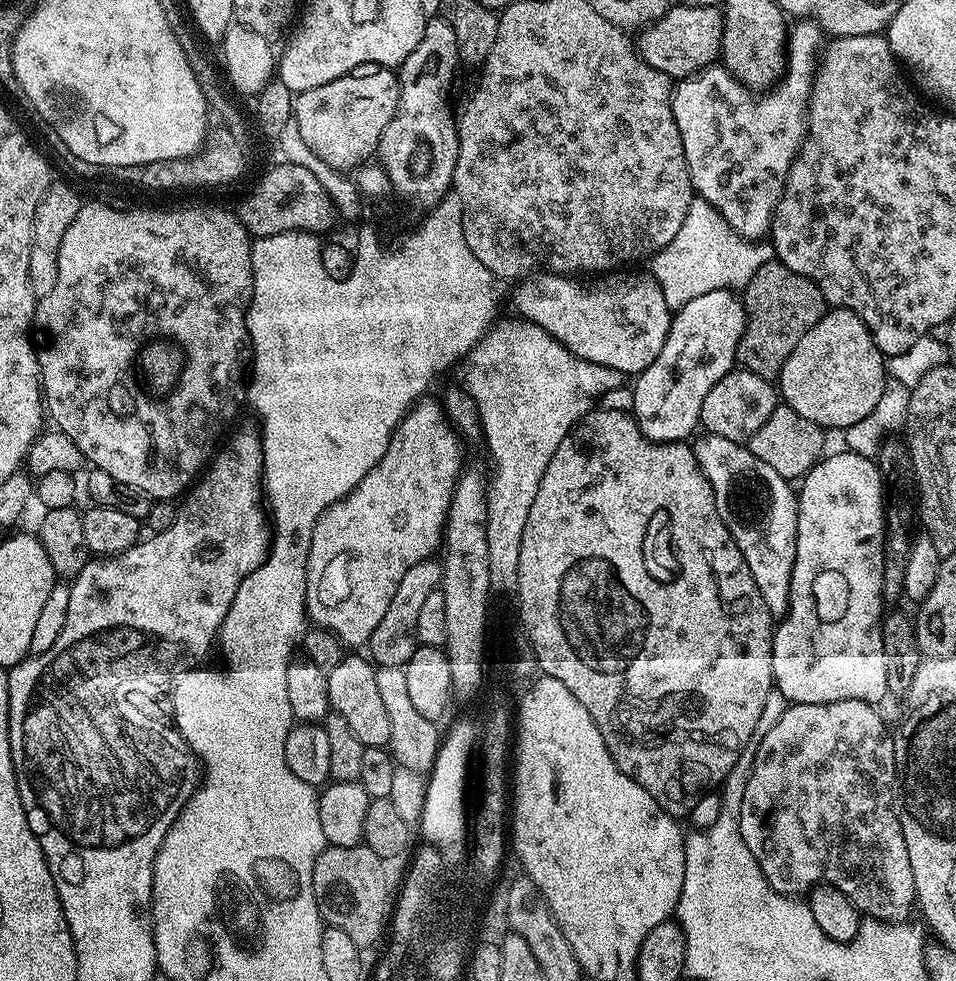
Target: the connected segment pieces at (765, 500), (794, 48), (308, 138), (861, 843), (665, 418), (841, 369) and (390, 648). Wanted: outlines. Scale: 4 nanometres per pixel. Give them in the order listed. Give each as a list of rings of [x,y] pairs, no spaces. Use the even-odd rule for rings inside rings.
[[[704,434],[697,444],[691,445],[692,453],[700,467],[700,473],[714,490],[714,502],[726,530],[734,538],[750,574],[754,574],[754,586],[762,593],[762,602],[774,618],[783,618],[790,606],[790,578],[796,557],[796,531],[798,530],[797,493],[793,485],[778,474],[766,462],[754,458],[754,454],[741,441]]]
[[[801,19],[791,25],[784,74],[767,90],[746,87],[741,80],[732,77],[720,62],[709,64],[673,87],[674,122],[678,126],[678,134],[682,134],[682,150],[686,150],[692,191],[699,199],[714,206],[730,227],[748,240],[760,242],[771,233],[772,219],[784,193],[790,166],[804,145],[804,133],[808,131],[808,99],[816,81],[818,57],[822,52],[820,36],[820,25],[811,20]]]
[[[376,66],[359,74],[343,76],[334,82],[326,82],[326,86],[314,86],[314,90],[299,93],[294,100],[294,119],[298,122],[302,139],[309,144],[310,150],[314,150],[314,154],[318,154],[318,158],[322,158],[326,166],[337,170],[356,170],[367,165],[376,156],[382,130],[390,126],[390,118],[394,118],[399,101],[399,75],[391,68]]]
[[[843,700],[829,704],[788,704],[782,718],[778,718],[778,722],[774,722],[774,726],[770,726],[770,730],[766,730],[764,737],[756,744],[750,778],[746,782],[746,794],[742,794],[740,830],[750,854],[754,854],[754,862],[758,862],[766,882],[770,882],[770,886],[778,894],[800,898],[811,892],[817,884],[829,884],[842,890],[842,894],[846,894],[846,898],[850,898],[852,905],[865,917],[885,922],[904,922],[914,912],[916,904],[914,870],[910,870],[910,853],[906,851],[906,838],[902,838],[900,818],[894,807],[894,789],[898,784],[894,736],[890,728],[888,732],[883,718],[876,711],[873,705],[861,700]]]
[[[726,288],[710,290],[710,294],[702,294],[686,302],[686,306],[675,309],[668,337],[658,358],[654,358],[654,362],[650,362],[647,370],[635,377],[636,385],[632,388],[630,412],[636,417],[636,425],[647,440],[652,440],[656,444],[675,444],[689,439],[687,436],[700,424],[702,402],[706,394],[710,394],[710,390],[714,390],[714,386],[718,386],[720,379],[733,371],[737,363],[736,351],[747,322],[748,315],[744,309],[743,299],[735,291]]]
[[[833,307],[825,311],[813,328],[802,334],[802,342],[798,342],[790,358],[786,358],[778,377],[778,396],[789,408],[798,410],[802,418],[810,418],[810,422],[820,425],[821,428],[843,430],[854,426],[874,410],[882,397],[885,383],[886,357],[878,350],[862,318],[858,318],[858,314],[854,314],[849,308]]]
[[[429,558],[410,566],[406,574],[402,574],[402,582],[398,582],[398,590],[394,590],[394,598],[390,598],[390,606],[386,606],[386,614],[382,614],[382,622],[374,629],[374,634],[366,645],[367,655],[377,666],[398,666],[403,668],[414,654],[418,646],[416,627],[418,614],[426,602],[426,597],[440,588],[442,564],[439,559]]]

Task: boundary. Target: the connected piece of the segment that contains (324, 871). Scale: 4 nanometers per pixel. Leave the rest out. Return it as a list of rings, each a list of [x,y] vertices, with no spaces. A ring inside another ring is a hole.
[[[364,843],[354,846],[325,847],[314,862],[312,893],[320,911],[320,919],[329,928],[342,930],[350,942],[367,950],[376,939],[385,935],[393,910],[394,892],[388,889],[388,872],[385,861]]]

